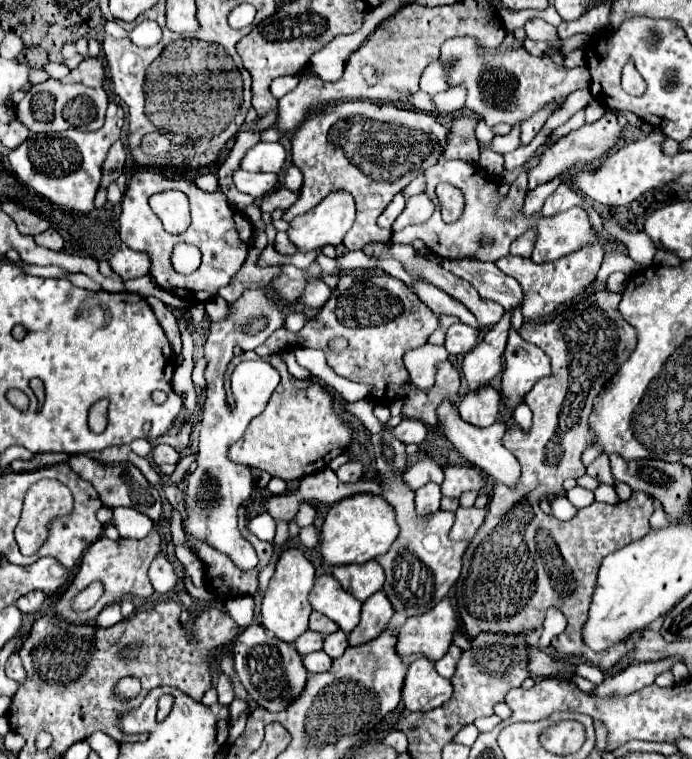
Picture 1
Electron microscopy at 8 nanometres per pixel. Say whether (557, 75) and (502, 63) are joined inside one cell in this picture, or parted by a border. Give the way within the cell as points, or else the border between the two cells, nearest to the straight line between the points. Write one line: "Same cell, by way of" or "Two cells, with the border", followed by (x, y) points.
Same cell, by way of (529, 61)

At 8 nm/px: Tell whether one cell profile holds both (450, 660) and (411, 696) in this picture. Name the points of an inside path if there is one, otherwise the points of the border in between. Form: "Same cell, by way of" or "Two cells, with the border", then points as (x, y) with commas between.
Two cells, with the border (435, 663), (435, 667), (438, 671), (438, 674), (440, 674), (440, 676), (443, 676), (444, 678), (451, 679)

